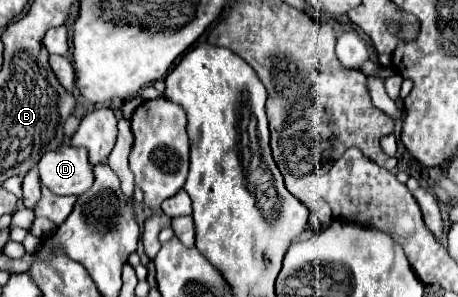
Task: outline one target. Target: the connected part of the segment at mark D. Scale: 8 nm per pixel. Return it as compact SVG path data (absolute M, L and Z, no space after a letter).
M62 143L58 149L42 155L38 169L40 181L56 195L84 195L94 183L92 165L84 147Z

